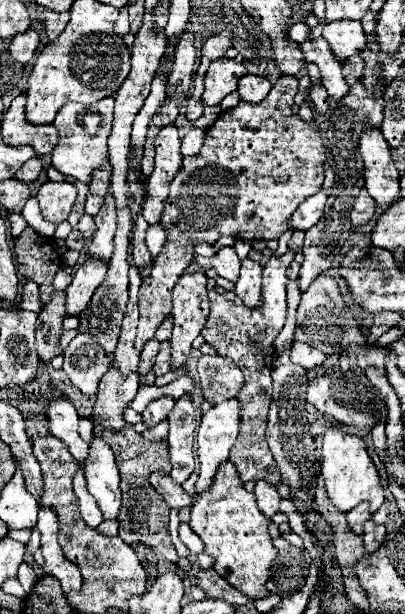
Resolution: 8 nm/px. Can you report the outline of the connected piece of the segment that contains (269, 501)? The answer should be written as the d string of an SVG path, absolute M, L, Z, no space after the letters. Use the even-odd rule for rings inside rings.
M257 480L257 484L255 484L255 498L257 498L259 510L267 518L271 518L273 514L279 512L279 492L267 480Z

